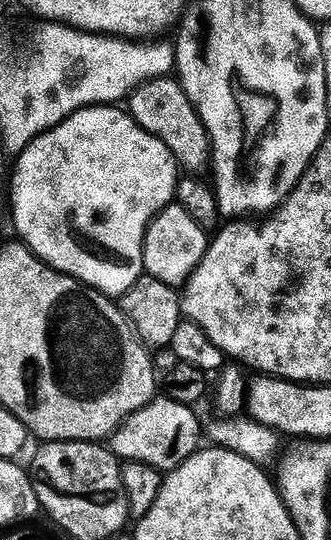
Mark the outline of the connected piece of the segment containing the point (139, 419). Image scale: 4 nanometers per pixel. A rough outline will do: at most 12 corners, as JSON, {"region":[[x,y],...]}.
{"region":[[156,397],[112,437],[119,460],[174,471],[200,450],[195,408]]}

